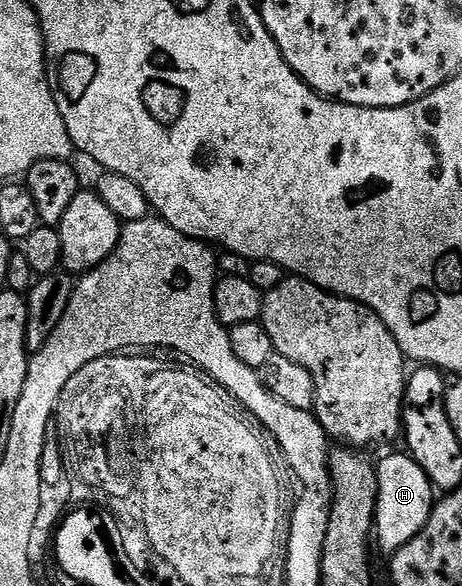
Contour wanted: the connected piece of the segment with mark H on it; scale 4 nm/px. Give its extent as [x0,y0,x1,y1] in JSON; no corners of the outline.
[374,452,435,555]

